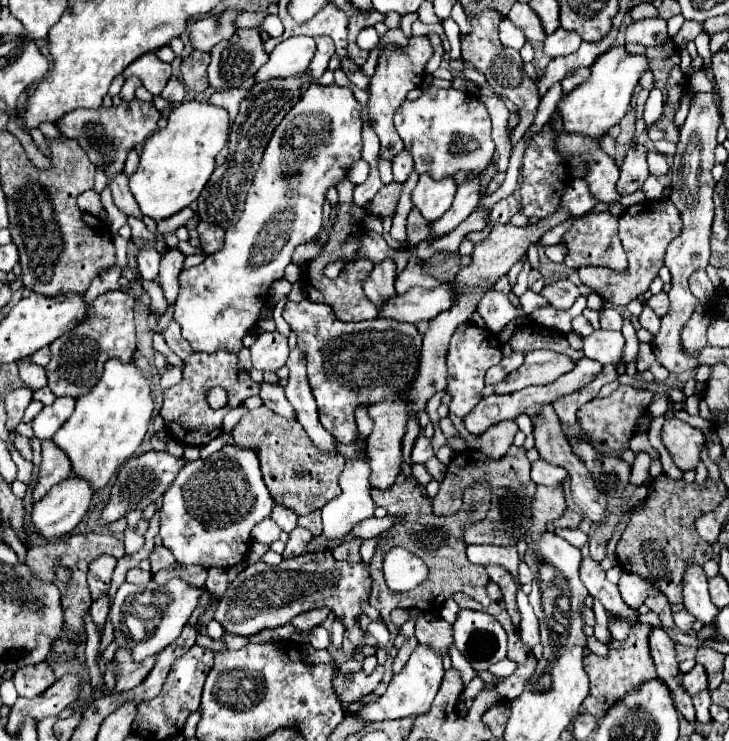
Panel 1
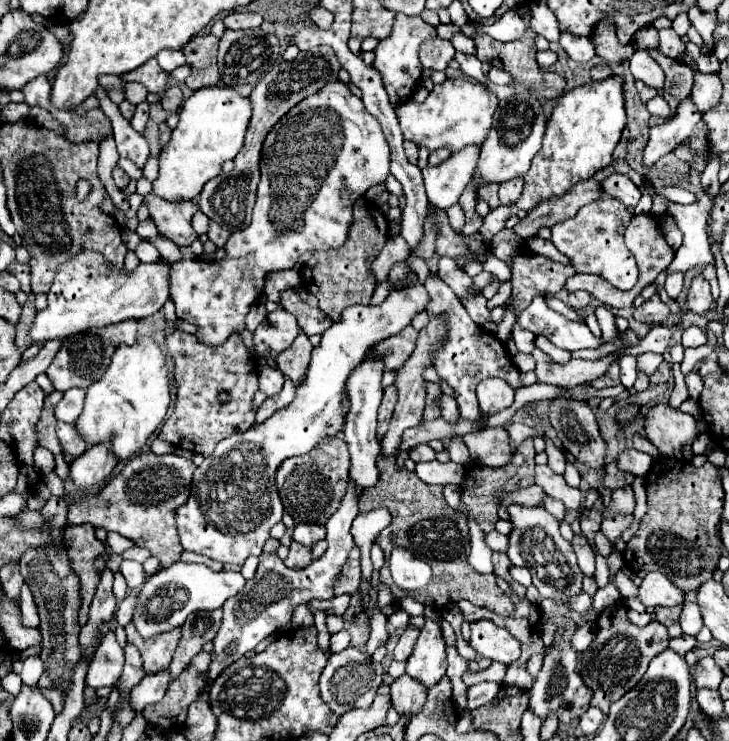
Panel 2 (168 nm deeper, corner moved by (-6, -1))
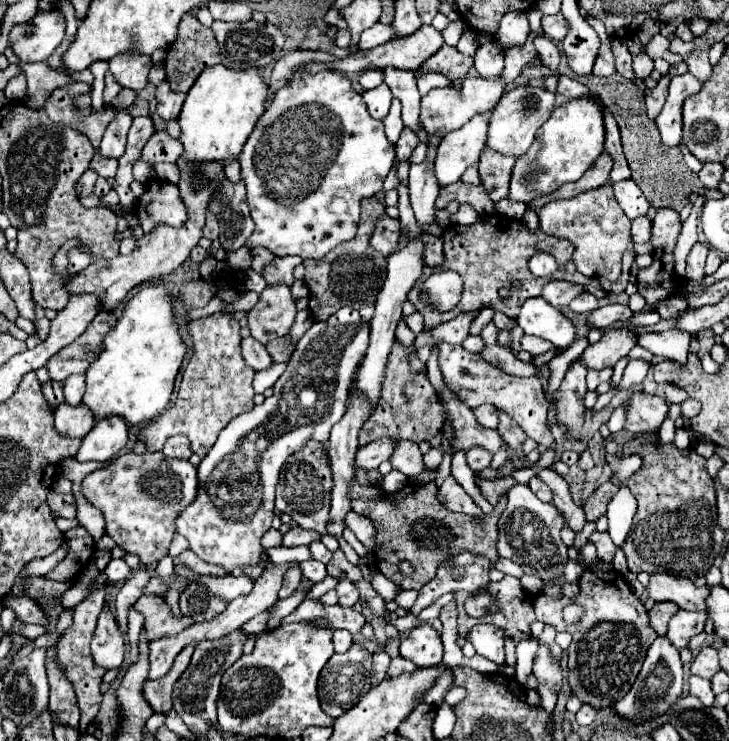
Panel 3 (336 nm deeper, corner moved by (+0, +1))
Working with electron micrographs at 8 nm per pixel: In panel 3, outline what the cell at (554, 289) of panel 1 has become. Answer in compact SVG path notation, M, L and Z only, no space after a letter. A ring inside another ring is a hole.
M581 292L581 294L569 304L569 310L575 312L575 314L589 314L589 312L593 312L593 310L597 310L597 308L599 308L599 300L597 300L593 294L589 294L589 292Z

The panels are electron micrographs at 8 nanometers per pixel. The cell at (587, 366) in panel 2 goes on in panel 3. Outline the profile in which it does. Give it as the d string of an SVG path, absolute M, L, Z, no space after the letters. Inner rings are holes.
M627 328L607 330L597 344L587 346L587 350L577 358L577 362L589 370L613 368L621 358L625 358L629 354L629 350L635 344L637 344L635 332L631 332Z

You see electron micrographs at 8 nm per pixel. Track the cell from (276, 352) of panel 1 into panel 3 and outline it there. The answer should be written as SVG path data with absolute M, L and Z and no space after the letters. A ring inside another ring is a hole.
M283 284L279 288L265 288L259 302L249 310L251 338L267 344L279 336L285 336L295 322L295 298Z

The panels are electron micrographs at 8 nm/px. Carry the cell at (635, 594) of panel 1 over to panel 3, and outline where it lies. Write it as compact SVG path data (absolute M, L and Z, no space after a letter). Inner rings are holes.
M651 574L647 592L655 602L675 602L683 610L705 610L705 596L709 596L711 586L697 588L691 580L669 576L669 574Z

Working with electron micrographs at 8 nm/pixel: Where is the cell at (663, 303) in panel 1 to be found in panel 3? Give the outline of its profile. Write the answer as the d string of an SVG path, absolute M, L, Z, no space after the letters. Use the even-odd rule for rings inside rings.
M603 304L595 312L587 316L587 324L597 326L601 330L609 328L615 322L625 322L631 318L631 308L625 304Z

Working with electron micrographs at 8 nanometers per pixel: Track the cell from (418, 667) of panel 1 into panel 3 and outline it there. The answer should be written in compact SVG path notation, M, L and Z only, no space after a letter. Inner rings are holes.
M421 624L411 630L409 638L401 642L401 656L411 660L419 668L429 668L441 664L443 644L435 628L429 624Z

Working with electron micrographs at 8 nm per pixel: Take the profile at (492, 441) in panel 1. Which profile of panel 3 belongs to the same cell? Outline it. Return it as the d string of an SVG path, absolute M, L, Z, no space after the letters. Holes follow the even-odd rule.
M473 446L473 448L467 450L467 464L469 464L469 468L473 472L485 470L491 464L491 458L493 458L491 452L485 450L485 448L481 448L481 446Z

